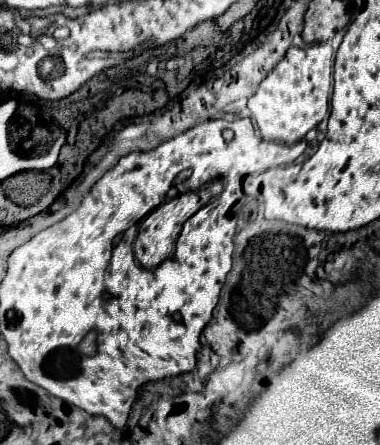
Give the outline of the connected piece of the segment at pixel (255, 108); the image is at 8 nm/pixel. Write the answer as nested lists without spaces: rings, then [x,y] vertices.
[[[329,42],[321,44],[309,44],[303,48],[289,48],[285,58],[269,72],[269,76],[261,82],[259,90],[249,98],[249,110],[253,114],[253,120],[259,126],[259,132],[265,140],[281,142],[281,144],[293,144],[305,138],[309,130],[313,130],[329,112],[329,100],[331,100],[333,84],[333,48]]]

